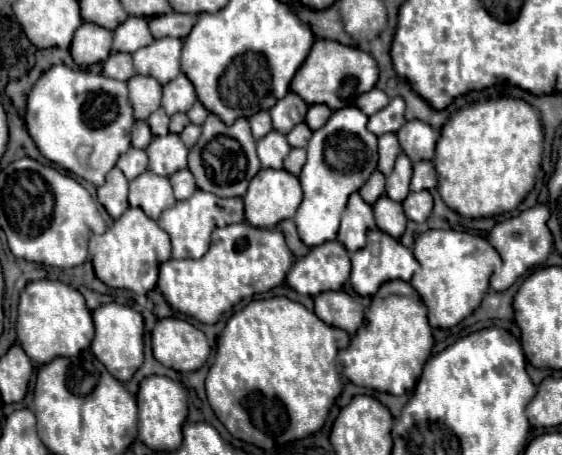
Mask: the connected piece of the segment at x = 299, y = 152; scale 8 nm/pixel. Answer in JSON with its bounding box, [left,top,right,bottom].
[285,148,307,176]

